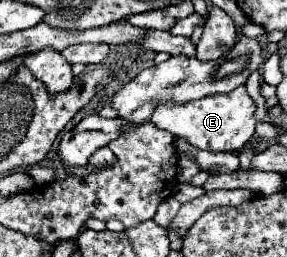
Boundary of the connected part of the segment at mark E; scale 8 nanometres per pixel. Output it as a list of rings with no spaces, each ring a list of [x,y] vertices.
[[[238,86],[236,90],[228,94],[214,94],[202,100],[174,104],[164,102],[158,104],[154,110],[154,116],[150,116],[146,122],[152,122],[154,126],[170,132],[172,136],[186,138],[190,144],[202,148],[202,150],[214,150],[214,152],[236,152],[240,150],[254,134],[254,110],[256,104],[248,96],[244,86]]]

